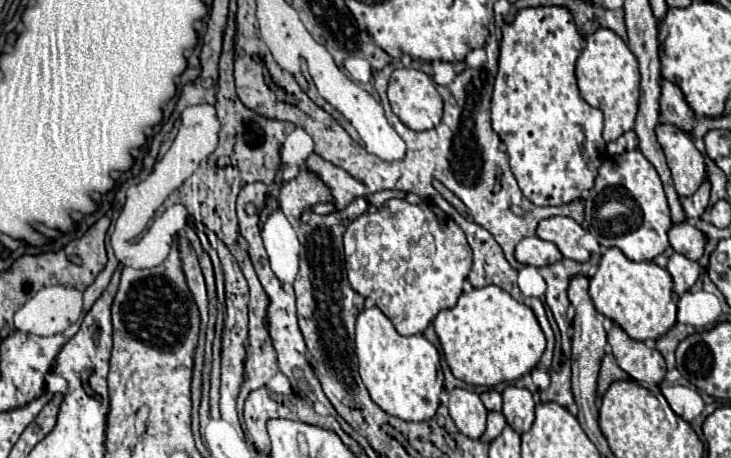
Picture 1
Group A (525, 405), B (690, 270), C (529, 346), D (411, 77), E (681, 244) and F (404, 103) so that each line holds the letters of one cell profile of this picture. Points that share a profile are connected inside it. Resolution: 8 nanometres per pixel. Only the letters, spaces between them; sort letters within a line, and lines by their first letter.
A
B
C
D F
E

